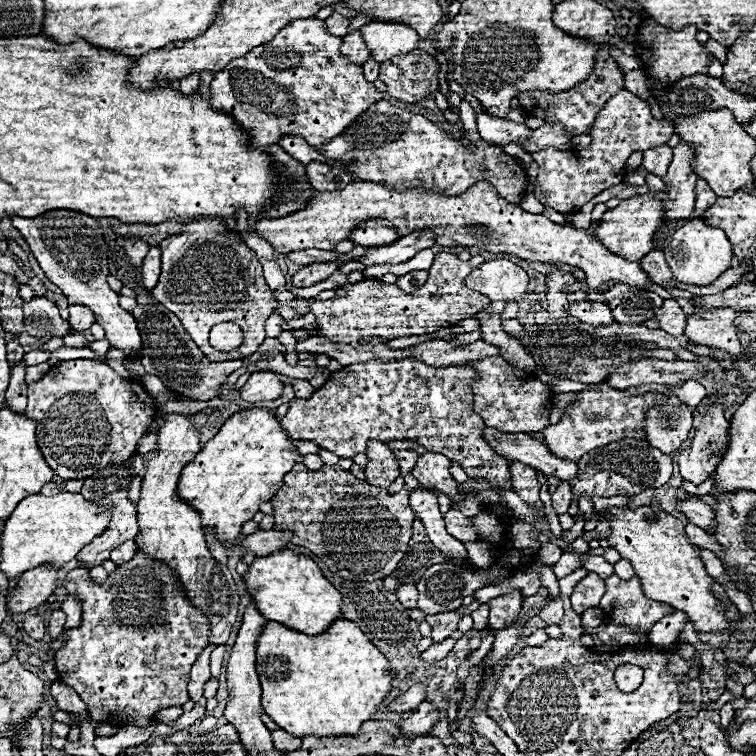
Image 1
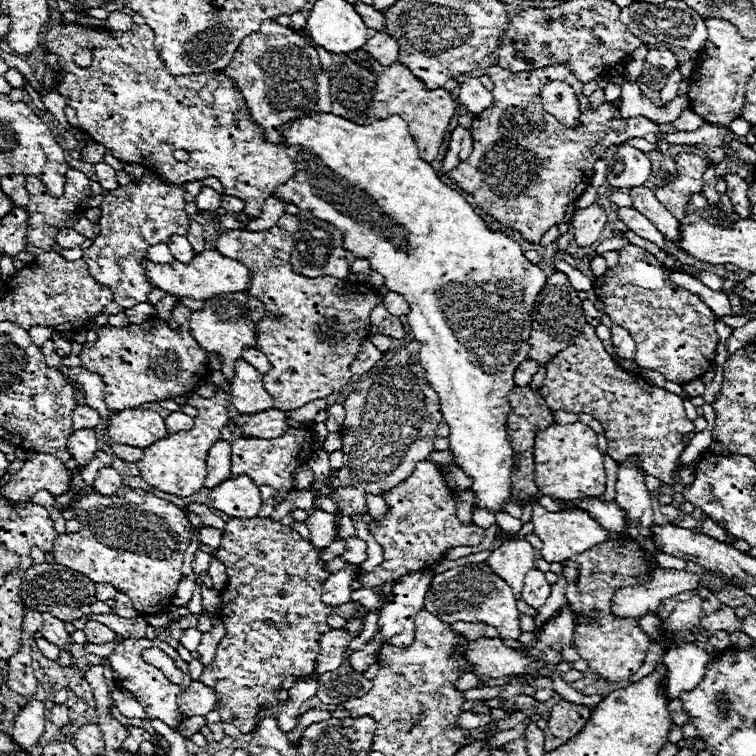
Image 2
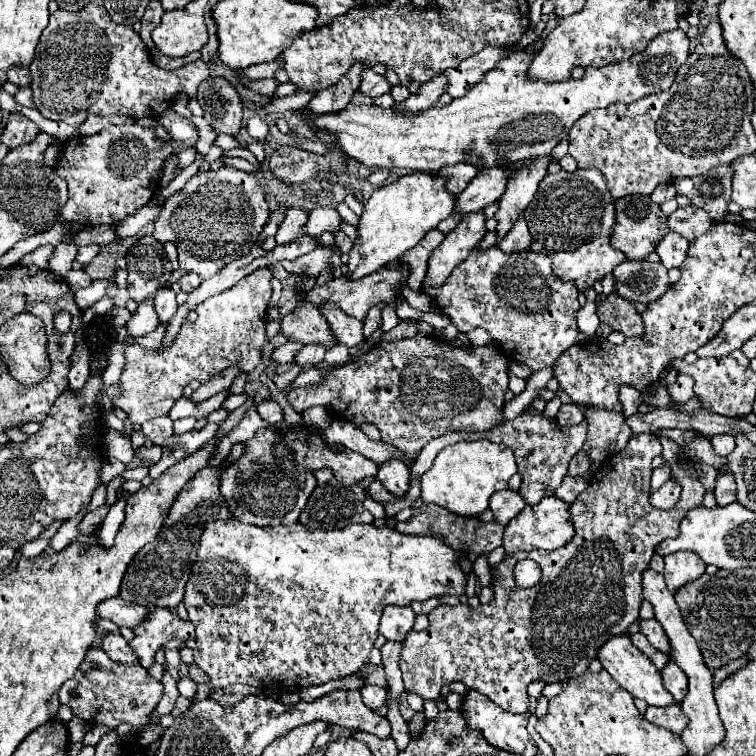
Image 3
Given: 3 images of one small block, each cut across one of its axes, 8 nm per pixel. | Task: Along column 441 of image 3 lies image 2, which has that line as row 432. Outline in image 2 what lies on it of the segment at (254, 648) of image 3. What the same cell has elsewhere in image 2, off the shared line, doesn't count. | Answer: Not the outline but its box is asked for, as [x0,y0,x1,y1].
[534,424,606,500]

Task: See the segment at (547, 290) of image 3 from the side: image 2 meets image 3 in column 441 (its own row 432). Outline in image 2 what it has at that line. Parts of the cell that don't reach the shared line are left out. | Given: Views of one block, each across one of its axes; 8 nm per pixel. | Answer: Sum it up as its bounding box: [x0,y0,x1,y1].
[232,428,314,492]

